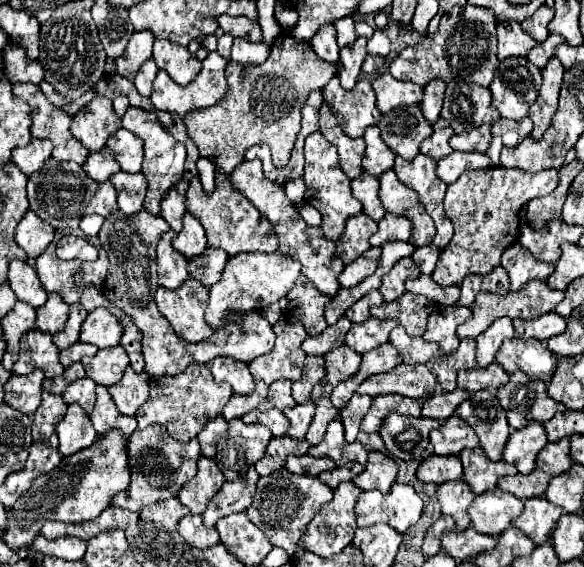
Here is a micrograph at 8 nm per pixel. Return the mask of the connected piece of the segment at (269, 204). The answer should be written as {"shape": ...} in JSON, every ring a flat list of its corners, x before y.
{"shape":[[254,159,254,161,242,161,230,175,230,183,236,191,244,193,244,197,272,223,274,233,278,235,278,249,286,255,290,255,292,259,302,263,302,275,306,275,314,287,320,293,326,295,334,295,340,289,338,283,338,275,344,269,344,263,340,261,340,257,336,255,336,245,334,241,324,237,324,231,320,227,310,227,304,223,304,219,300,217,296,205,284,195,284,187,278,183,272,183,264,177,262,173,262,161]]}

